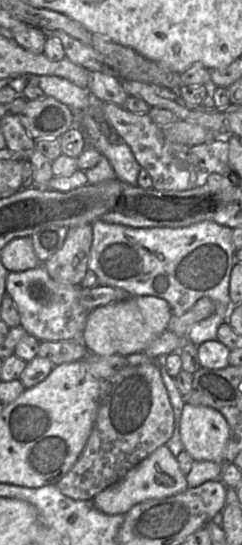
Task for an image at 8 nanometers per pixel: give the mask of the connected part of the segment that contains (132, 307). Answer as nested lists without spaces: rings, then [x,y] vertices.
[[[130,296],[93,309],[87,316],[83,332],[84,345],[90,353],[124,357],[144,352],[149,344],[162,334],[173,316],[172,310],[162,298],[156,296]]]

